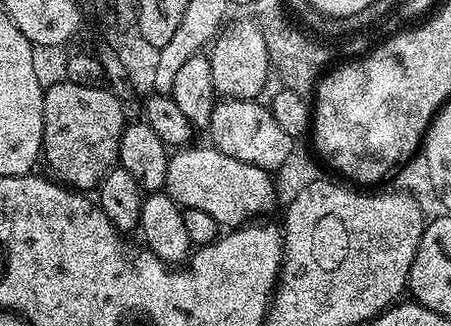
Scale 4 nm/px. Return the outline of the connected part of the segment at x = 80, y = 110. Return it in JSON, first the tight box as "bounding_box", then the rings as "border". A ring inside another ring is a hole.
{"bounding_box":[43,83,125,190],"border":[[[49,83],[44,94],[43,159],[48,159],[65,185],[77,190],[95,189],[117,163],[125,123],[125,105],[107,87]]]}

